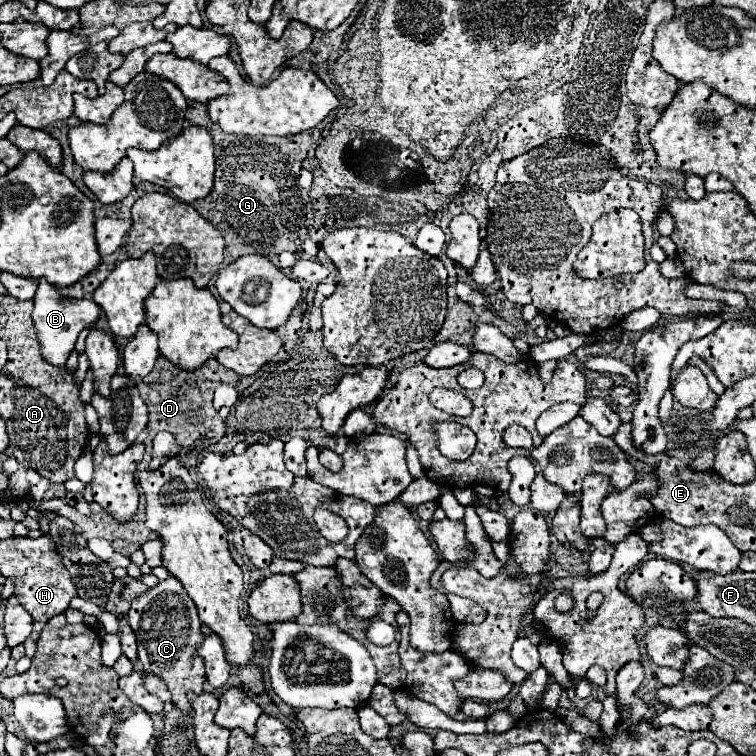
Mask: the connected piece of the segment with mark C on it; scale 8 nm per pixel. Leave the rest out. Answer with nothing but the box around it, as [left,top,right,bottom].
[129,576,205,716]

